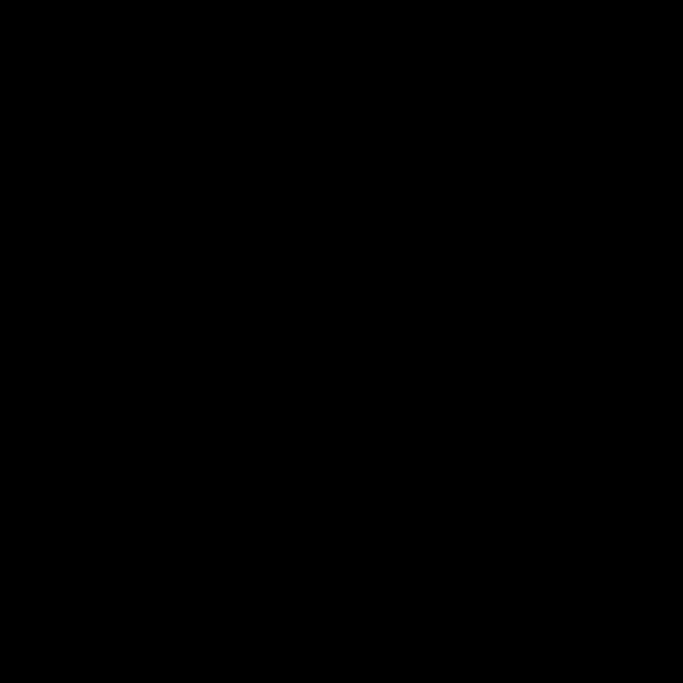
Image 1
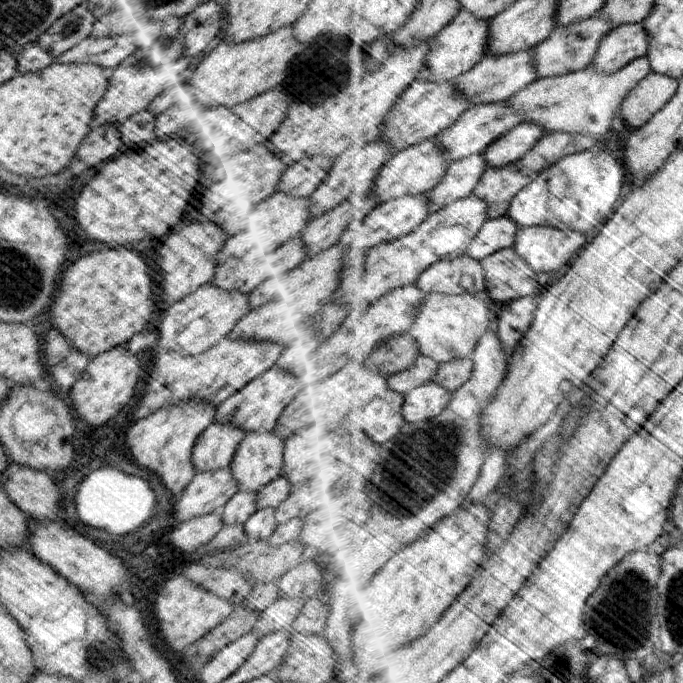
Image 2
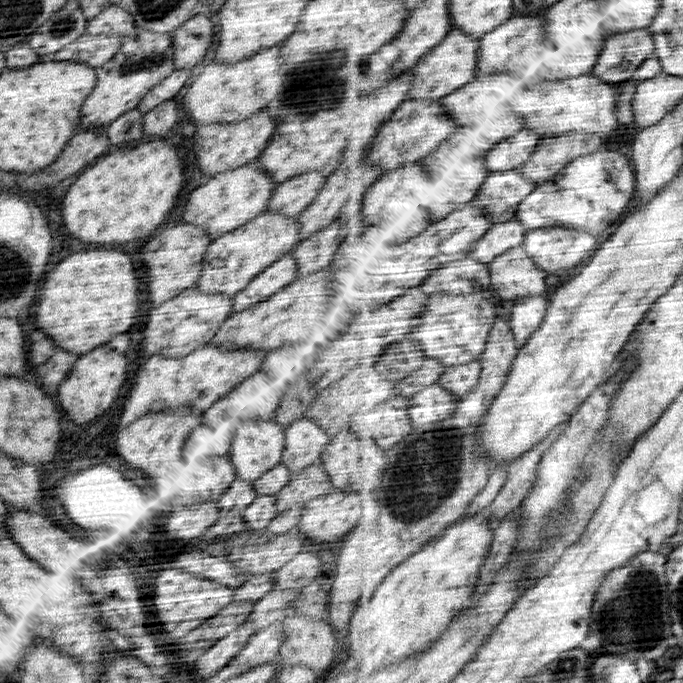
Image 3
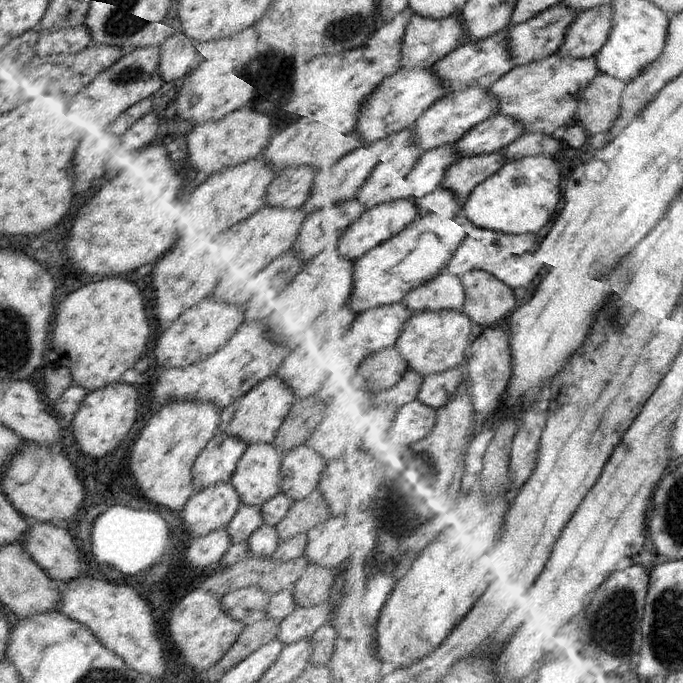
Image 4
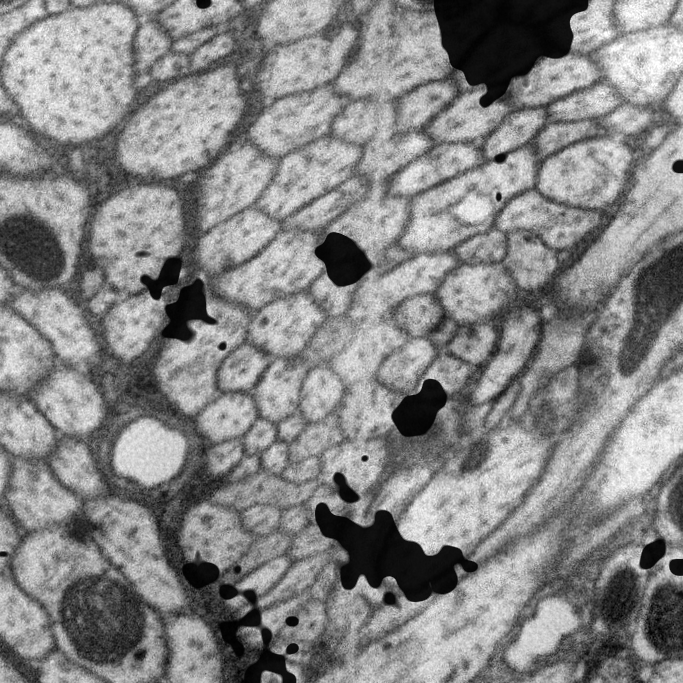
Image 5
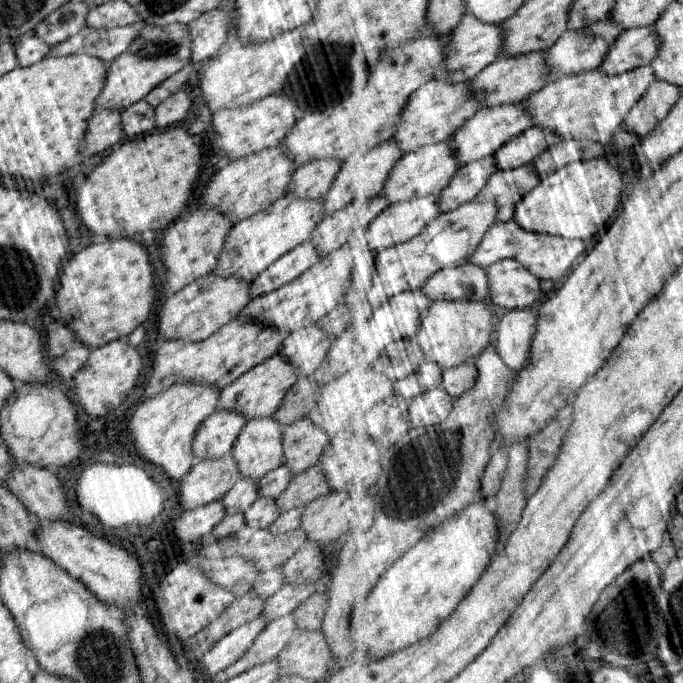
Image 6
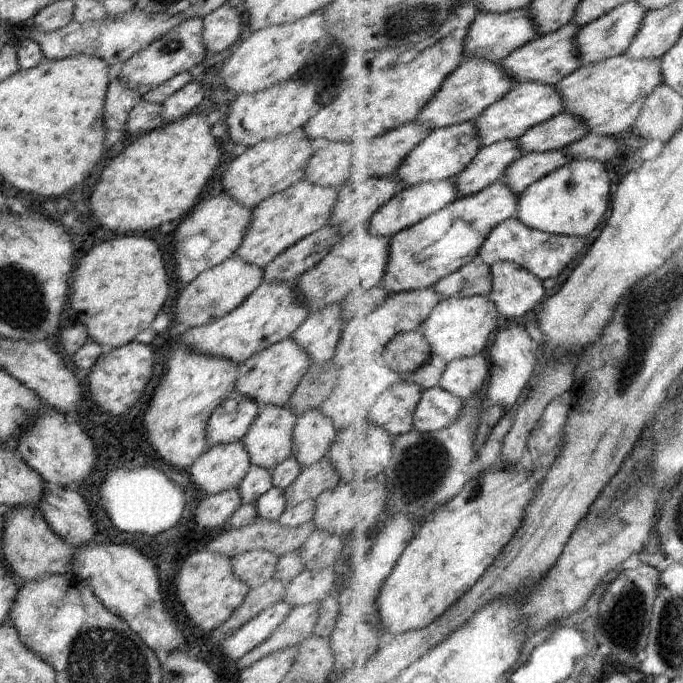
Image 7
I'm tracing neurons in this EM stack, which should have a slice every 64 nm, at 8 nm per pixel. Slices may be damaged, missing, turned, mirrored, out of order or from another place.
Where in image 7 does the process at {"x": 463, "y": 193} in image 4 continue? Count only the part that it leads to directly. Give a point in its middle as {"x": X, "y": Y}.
{"x": 533, "y": 167}

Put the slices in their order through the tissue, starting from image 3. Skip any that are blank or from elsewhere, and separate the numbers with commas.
3, 2, 6, 4, 7, 5

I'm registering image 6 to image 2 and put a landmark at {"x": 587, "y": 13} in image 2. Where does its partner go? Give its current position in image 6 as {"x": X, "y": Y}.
{"x": 590, "y": 21}

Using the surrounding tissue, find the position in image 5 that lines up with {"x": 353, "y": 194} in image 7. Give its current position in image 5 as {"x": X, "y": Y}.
{"x": 372, "y": 156}

